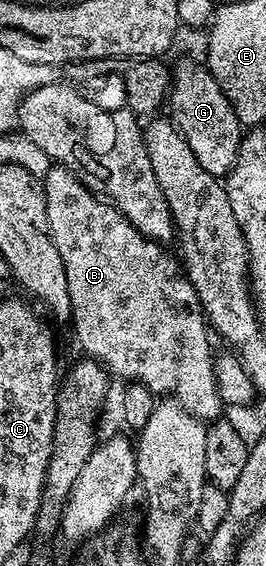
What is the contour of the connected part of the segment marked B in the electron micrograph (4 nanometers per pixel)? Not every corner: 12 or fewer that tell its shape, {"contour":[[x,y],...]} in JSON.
{"contour":[[75,173],[44,179],[74,336],[213,422],[208,321],[179,261]]}

